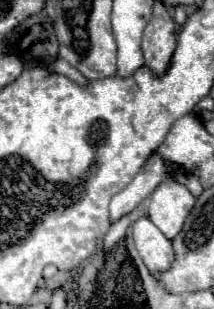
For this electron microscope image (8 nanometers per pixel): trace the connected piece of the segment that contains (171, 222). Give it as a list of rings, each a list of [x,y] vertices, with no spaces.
[[[174,179],[162,181],[150,195],[148,201],[148,219],[164,233],[166,239],[174,239],[194,207],[194,197],[190,191],[176,183]]]

